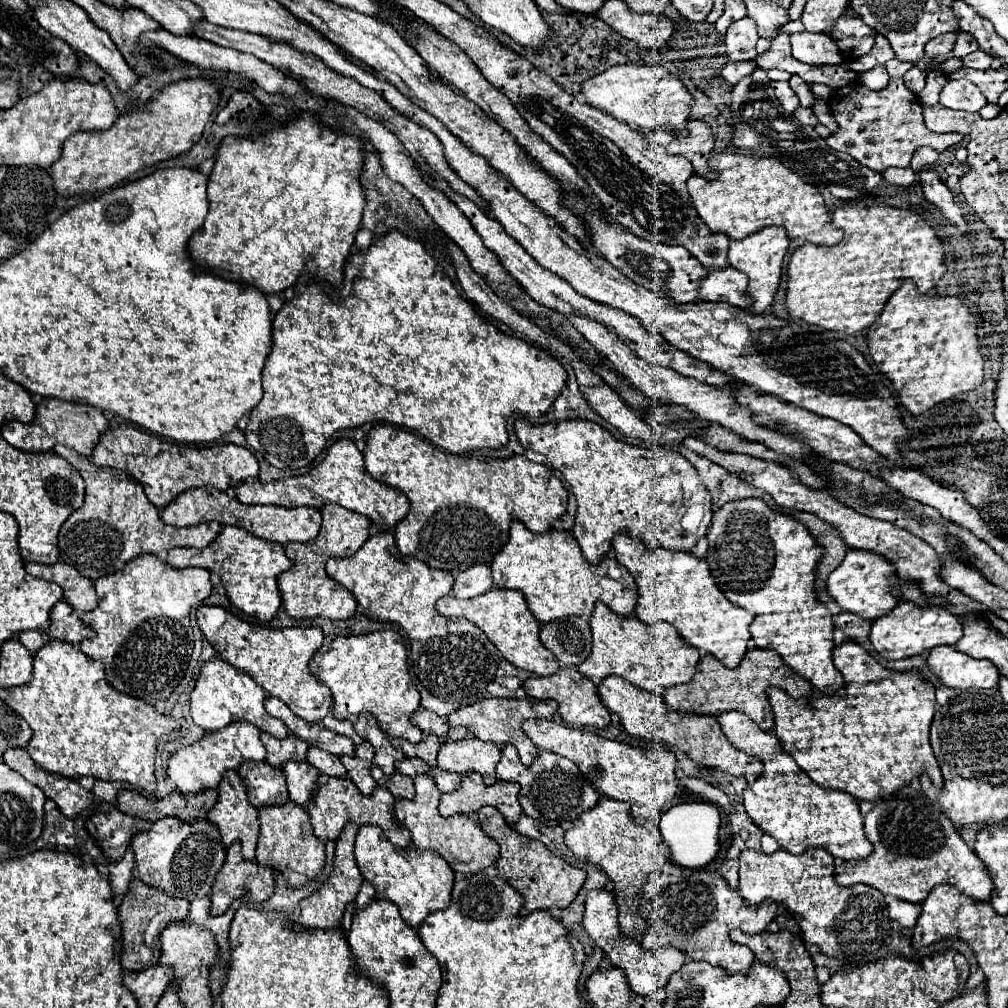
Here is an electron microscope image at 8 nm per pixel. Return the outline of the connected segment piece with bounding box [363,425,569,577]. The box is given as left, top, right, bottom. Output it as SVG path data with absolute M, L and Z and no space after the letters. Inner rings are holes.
M375 425L365 443L363 457L371 477L403 491L411 503L409 515L395 527L395 543L399 551L433 569L445 569L453 573L453 577L471 565L491 565L493 557L509 541L509 527L513 521L525 523L533 533L547 533L553 529L553 523L567 513L567 491L559 477L547 465L533 463L525 455L486 461L468 455L451 455L423 437L391 425Z

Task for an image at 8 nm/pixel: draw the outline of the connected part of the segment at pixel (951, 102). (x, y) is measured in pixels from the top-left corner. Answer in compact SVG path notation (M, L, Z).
M947 79L943 91L941 91L941 105L949 109L963 109L963 111L979 111L983 105L987 105L987 99L979 91L977 85L973 85L967 79Z

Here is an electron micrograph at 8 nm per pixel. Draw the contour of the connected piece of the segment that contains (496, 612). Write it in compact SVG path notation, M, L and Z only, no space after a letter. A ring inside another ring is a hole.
M491 589L479 597L465 599L465 601L455 599L455 597L443 597L437 601L437 611L451 619L463 617L463 619L475 623L491 639L491 643L501 651L501 655L517 669L529 671L537 677L549 677L549 675L557 673L557 669L559 669L557 657L549 649L545 649L539 639L541 623L531 615L531 611L527 609L525 597L519 591Z

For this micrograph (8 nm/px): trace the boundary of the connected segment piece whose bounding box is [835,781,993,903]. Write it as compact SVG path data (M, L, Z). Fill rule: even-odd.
M917 781L903 787L895 797L883 797L875 803L865 817L865 835L875 851L863 861L847 861L837 867L835 881L839 885L863 883L909 903L923 903L935 885L953 885L975 901L985 901L991 895L993 879L987 867L943 817L941 807L923 795Z

